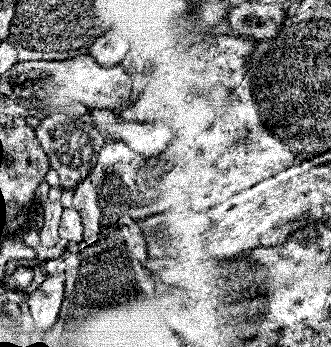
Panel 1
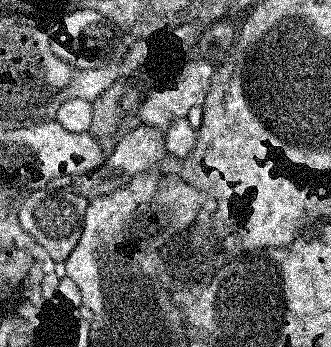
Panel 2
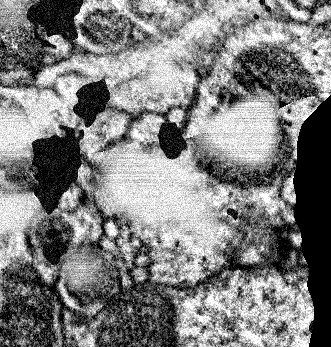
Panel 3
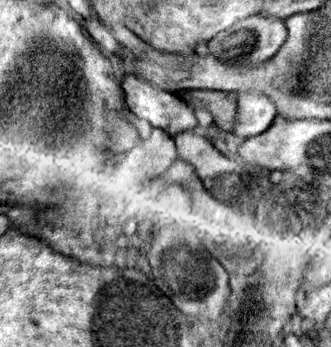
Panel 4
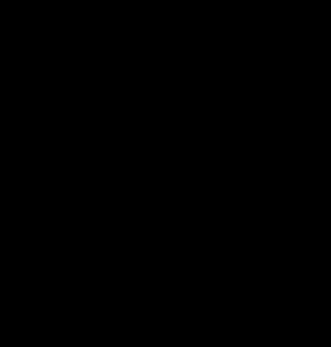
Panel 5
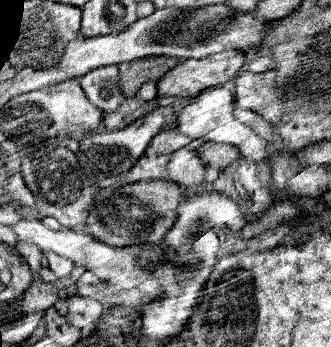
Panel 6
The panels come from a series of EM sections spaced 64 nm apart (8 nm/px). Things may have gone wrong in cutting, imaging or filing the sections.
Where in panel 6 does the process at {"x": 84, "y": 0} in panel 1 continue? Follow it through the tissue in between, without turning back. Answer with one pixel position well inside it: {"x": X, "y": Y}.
{"x": 39, "y": 32}

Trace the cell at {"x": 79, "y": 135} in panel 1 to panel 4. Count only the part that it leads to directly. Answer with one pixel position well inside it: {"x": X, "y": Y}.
{"x": 295, "y": 207}

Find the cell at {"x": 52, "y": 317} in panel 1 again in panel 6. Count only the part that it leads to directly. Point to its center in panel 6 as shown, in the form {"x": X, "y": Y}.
{"x": 85, "y": 315}

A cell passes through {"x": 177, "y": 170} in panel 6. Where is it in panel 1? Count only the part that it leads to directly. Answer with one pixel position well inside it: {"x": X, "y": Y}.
{"x": 152, "y": 139}

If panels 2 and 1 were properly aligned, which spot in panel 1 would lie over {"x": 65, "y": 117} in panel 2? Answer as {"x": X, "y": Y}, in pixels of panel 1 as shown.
{"x": 102, "y": 49}

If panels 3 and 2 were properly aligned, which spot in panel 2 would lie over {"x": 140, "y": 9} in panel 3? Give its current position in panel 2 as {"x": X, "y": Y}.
{"x": 125, "y": 16}

